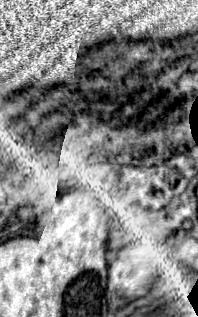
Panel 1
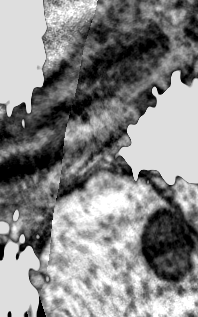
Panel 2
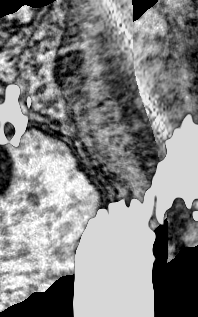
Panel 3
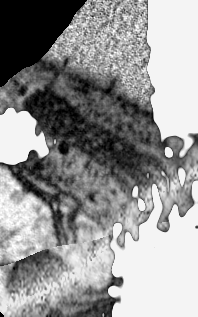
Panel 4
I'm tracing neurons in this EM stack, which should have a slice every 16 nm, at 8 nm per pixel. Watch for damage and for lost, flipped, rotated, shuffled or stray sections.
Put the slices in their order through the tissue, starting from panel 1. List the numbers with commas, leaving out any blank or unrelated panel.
1, 2, 3, 4

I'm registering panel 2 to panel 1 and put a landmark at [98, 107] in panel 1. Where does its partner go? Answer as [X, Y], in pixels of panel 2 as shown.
[90, 90]

